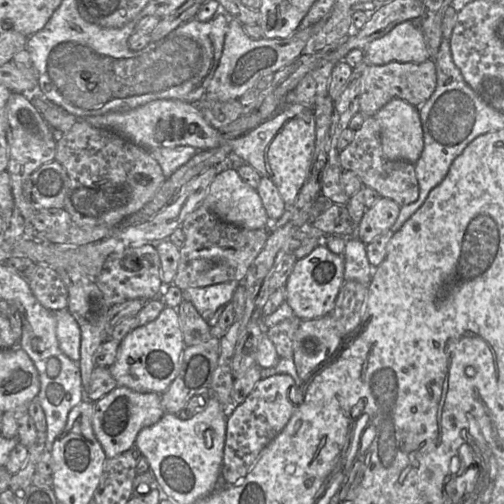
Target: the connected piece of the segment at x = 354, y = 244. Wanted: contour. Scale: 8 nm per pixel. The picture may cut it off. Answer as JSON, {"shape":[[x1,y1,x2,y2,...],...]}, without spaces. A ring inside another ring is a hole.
{"shape":[[346,237,344,253,344,277,346,281,357,281,368,286,375,268,367,258,366,244,356,237]]}

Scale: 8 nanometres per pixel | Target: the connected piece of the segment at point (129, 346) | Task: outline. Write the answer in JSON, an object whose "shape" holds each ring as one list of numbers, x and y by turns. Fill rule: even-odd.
{"shape":[[165,307,152,322,138,326,119,343,115,362,108,367,119,386,137,392,162,394,176,378,186,347,176,308]]}

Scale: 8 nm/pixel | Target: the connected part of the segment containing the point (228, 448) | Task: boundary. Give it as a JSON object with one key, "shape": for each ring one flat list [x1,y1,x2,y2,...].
{"shape":[[276,374,260,379,251,393,241,404,236,405,227,418,225,444,221,474,226,484,237,484,251,470,262,451,284,430,289,423,295,406,289,397,290,389,296,386,293,378,287,374]]}

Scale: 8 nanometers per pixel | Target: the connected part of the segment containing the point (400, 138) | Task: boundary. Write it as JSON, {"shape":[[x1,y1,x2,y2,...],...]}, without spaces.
{"shape":[[394,98,380,108,373,118,380,126,385,157,392,161,415,164,424,147,418,108,400,98]]}

